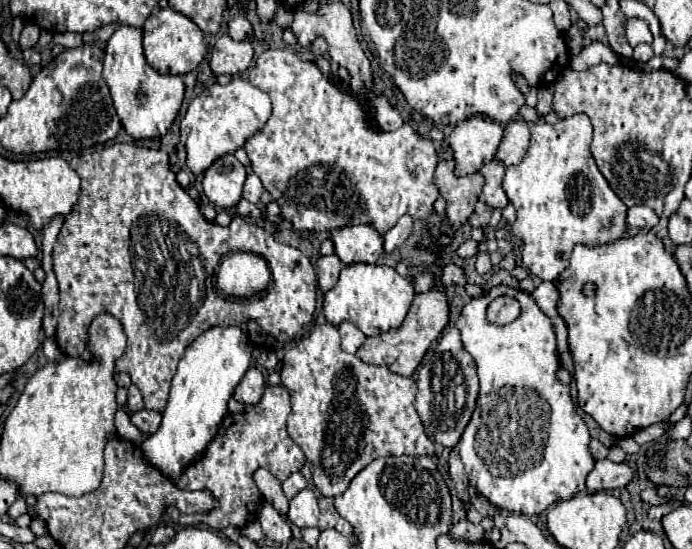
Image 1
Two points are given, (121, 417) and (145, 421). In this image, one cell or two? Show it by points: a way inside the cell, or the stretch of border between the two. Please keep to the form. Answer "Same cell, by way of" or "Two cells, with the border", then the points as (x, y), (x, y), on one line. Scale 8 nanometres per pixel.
Two cells, with the border (130, 413), (131, 422), (145, 436)

